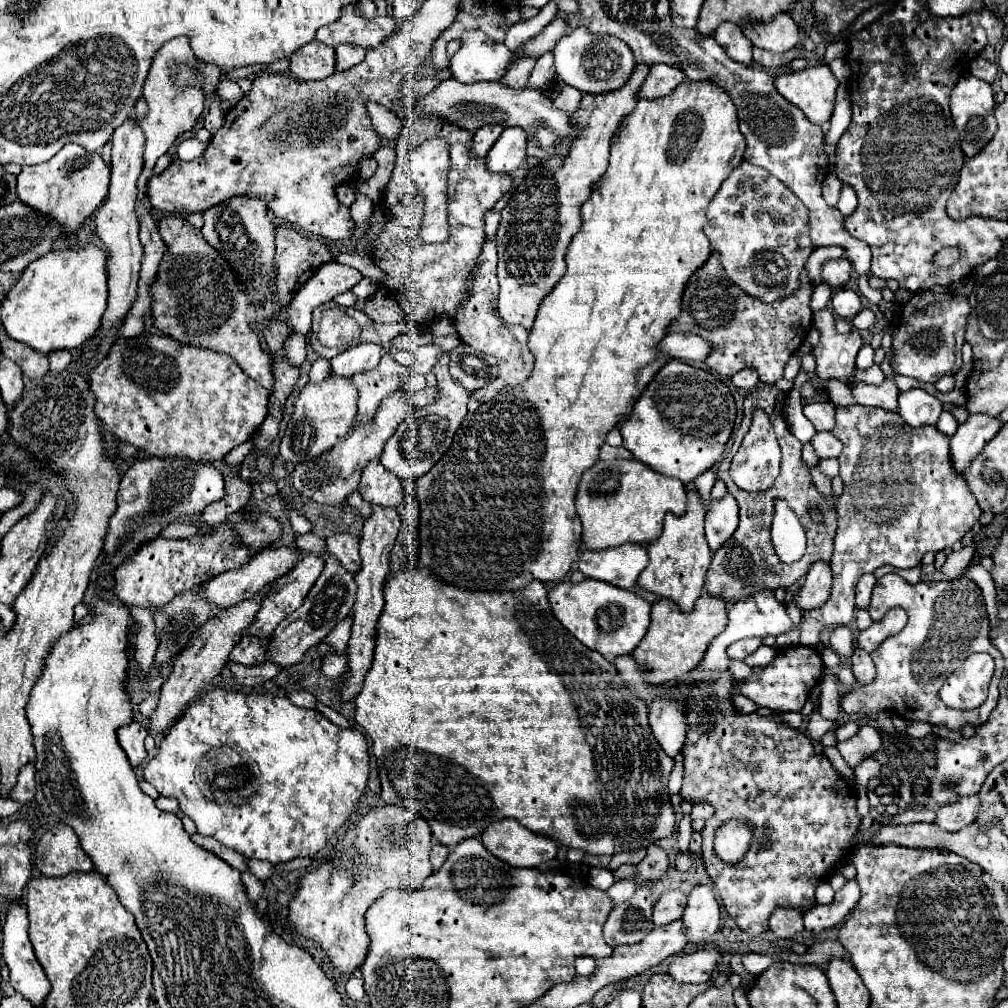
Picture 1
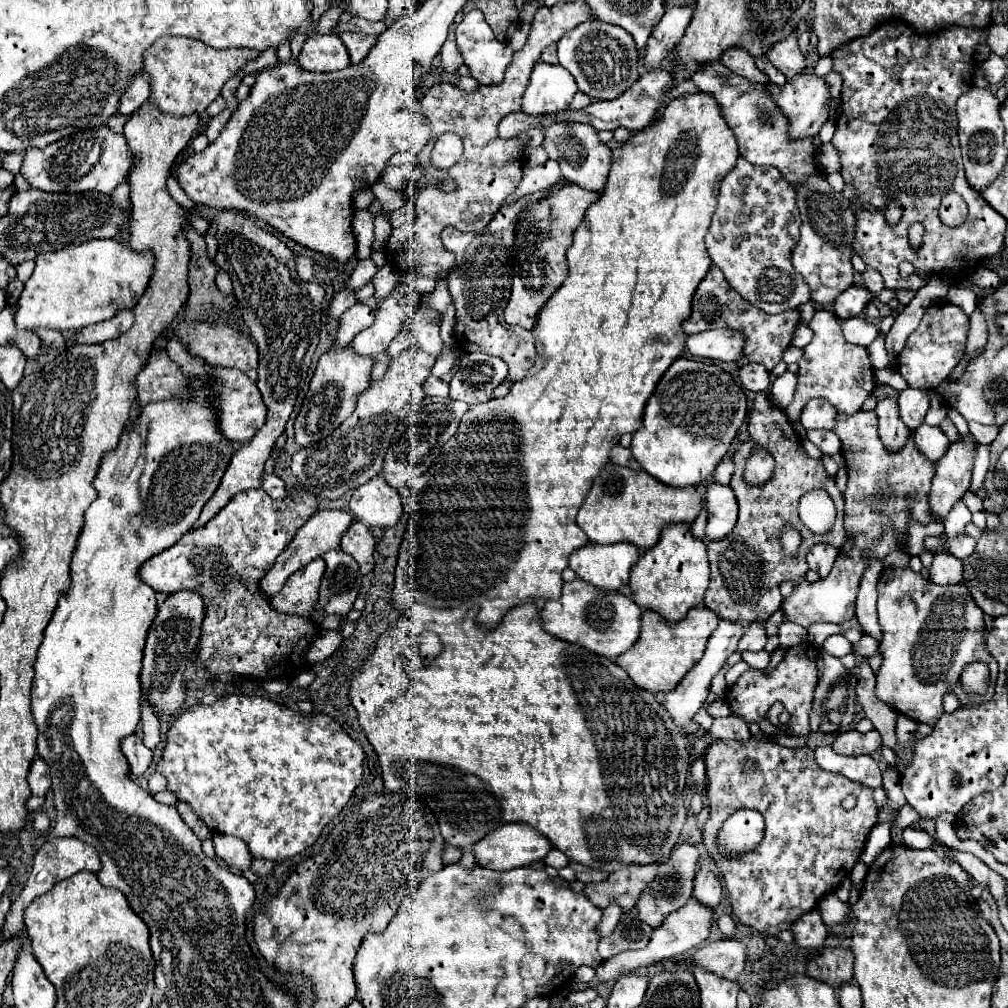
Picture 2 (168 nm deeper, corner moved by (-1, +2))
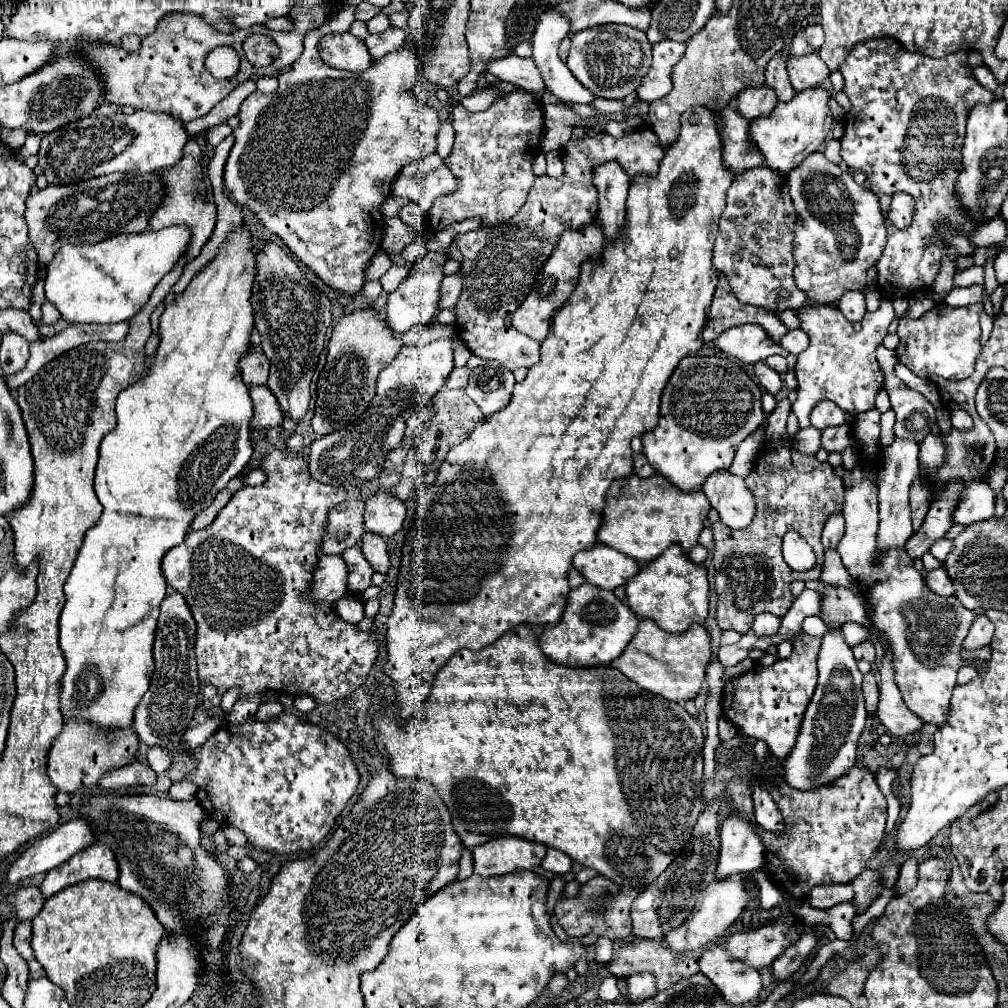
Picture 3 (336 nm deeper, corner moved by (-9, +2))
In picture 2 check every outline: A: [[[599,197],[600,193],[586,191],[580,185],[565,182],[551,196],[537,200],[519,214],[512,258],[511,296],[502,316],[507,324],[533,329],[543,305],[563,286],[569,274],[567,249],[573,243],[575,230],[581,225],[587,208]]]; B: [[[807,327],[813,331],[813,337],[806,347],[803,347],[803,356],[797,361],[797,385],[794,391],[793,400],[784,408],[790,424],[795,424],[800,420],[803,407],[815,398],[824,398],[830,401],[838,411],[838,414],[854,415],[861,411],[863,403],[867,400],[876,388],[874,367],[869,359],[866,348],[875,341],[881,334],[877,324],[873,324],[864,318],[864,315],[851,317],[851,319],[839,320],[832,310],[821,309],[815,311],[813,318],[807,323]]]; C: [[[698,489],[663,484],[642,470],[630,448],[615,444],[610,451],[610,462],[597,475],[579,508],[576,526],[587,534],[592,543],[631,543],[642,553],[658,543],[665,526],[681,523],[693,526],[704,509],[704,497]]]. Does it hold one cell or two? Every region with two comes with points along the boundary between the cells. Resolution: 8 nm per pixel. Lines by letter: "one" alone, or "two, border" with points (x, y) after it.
A: one
B: two, border (842, 320), (841, 332), (843, 337), (850, 343), (865, 348)
C: two, border (610, 462), (626, 466), (641, 470)

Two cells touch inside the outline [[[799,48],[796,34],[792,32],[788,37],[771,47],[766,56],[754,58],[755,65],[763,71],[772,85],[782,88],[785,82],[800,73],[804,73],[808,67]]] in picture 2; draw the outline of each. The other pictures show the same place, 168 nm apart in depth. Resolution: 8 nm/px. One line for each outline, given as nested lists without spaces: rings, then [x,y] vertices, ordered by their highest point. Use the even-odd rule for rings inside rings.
[[[794,32],[783,41],[772,46],[771,50],[766,53],[766,57],[772,65],[779,69],[779,72],[783,73],[787,80],[804,73],[803,70],[808,67],[805,60],[806,54],[803,54],[800,50]]]
[[[761,56],[754,58],[755,65],[757,65],[758,69],[763,71],[765,75],[768,77],[769,82],[772,85],[777,85],[777,87],[782,88],[787,81],[787,78],[783,76],[783,73],[779,72],[779,69],[775,67],[775,65],[771,64],[771,61],[767,60],[766,56]]]

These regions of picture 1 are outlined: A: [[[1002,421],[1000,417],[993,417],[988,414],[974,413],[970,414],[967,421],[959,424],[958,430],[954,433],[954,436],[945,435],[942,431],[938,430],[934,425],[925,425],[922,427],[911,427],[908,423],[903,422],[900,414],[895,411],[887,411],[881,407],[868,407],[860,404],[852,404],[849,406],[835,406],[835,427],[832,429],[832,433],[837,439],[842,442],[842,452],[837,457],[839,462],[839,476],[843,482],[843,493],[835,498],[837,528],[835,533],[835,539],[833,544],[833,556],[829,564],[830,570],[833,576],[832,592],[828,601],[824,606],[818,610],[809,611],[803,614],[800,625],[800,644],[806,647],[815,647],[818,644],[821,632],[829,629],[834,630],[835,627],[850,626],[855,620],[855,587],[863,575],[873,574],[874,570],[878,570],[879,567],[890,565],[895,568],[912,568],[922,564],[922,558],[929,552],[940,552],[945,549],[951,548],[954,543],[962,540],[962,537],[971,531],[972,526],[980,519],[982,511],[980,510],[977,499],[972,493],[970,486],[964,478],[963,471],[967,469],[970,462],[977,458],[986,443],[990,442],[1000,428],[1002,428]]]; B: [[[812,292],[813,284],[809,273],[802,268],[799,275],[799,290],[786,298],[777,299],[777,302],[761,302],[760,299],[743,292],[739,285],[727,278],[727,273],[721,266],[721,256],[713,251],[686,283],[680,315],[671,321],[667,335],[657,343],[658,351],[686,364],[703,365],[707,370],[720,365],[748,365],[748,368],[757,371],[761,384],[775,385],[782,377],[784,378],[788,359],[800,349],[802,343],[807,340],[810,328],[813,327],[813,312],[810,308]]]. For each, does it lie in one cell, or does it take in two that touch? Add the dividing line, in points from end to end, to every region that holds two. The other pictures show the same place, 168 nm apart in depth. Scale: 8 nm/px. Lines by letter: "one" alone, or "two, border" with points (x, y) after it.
A: two, border (951, 436), (949, 440), (949, 455), (953, 466), (962, 473)
B: two, border (667, 333), (685, 332), (703, 338), (710, 348), (703, 364)

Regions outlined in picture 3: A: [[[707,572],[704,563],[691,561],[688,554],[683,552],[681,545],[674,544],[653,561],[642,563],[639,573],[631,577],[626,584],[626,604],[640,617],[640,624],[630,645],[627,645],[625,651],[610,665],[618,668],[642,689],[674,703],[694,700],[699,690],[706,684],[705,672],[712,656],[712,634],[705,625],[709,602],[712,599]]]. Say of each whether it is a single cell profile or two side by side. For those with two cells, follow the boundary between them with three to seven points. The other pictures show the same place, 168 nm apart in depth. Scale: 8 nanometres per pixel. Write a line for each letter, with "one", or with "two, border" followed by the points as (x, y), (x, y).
A: two, border (640, 618), (651, 618), (661, 628), (671, 632), (683, 632), (694, 622), (704, 624)

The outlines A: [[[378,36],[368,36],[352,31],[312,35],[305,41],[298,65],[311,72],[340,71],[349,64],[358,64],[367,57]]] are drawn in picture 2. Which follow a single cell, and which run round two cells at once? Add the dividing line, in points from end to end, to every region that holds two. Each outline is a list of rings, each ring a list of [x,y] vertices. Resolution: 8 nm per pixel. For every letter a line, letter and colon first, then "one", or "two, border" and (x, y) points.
A: two, border (338, 34), (346, 48), (351, 63)

